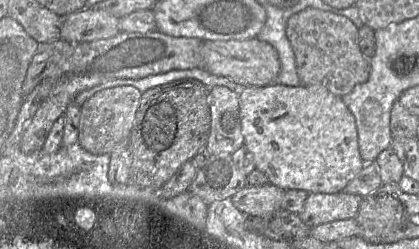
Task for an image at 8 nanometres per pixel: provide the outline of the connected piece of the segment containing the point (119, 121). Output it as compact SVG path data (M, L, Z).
M118 86L97 92L81 106L78 142L94 155L110 154L120 143L128 142L142 93L133 86Z

